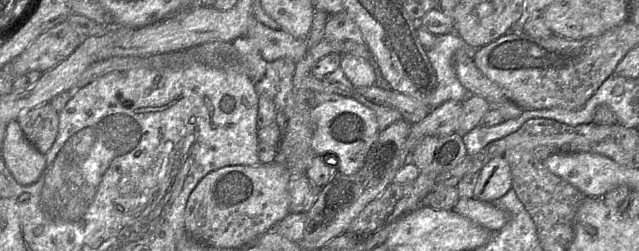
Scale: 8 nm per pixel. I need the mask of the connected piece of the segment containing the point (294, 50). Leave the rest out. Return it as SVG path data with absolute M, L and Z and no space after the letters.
M255 17L251 19L246 37L258 48L267 61L289 58L298 62L308 51L307 41L292 36L283 30L271 29Z

